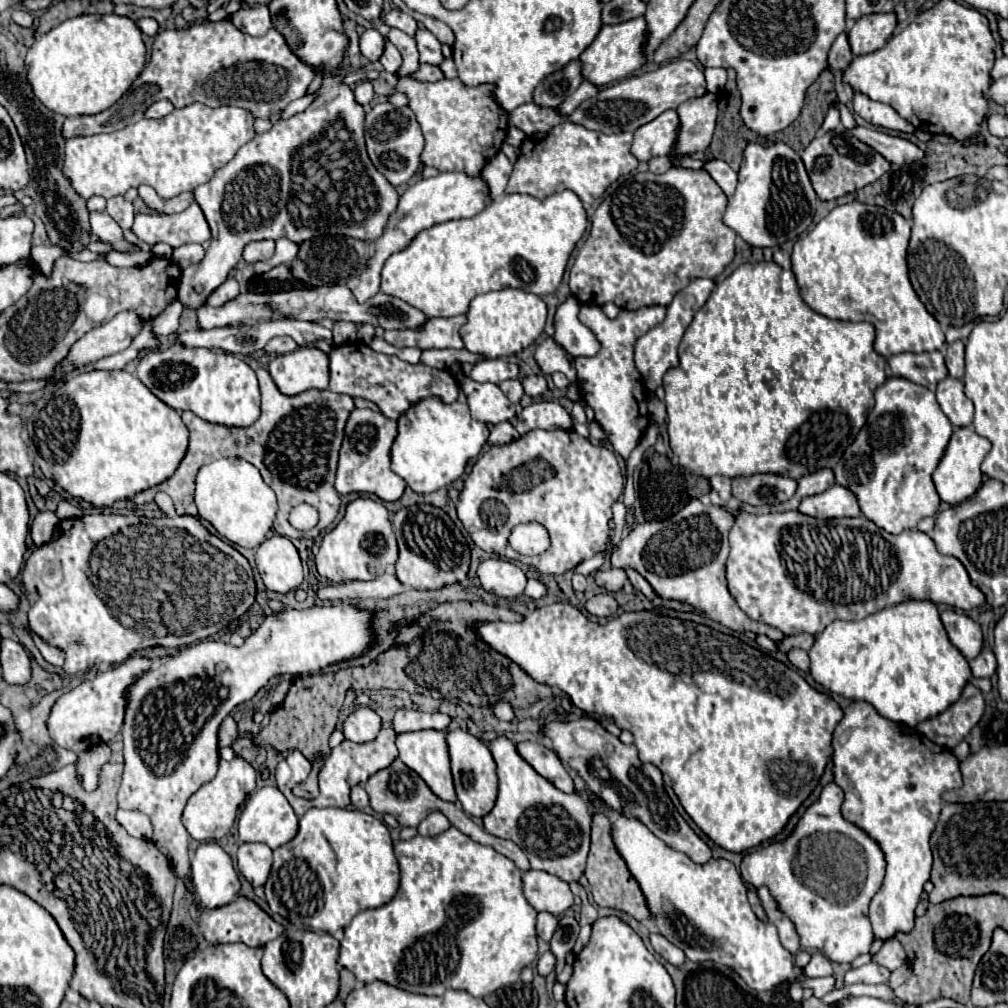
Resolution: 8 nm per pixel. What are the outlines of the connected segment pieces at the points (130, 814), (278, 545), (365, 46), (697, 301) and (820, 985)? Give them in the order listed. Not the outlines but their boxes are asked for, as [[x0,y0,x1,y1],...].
[[116,809,152,839],[256,537,304,593],[360,29,384,61],[634,279,714,389],[802,977,834,997]]

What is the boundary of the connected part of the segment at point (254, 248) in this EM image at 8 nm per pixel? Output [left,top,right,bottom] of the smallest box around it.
[244,239,274,263]

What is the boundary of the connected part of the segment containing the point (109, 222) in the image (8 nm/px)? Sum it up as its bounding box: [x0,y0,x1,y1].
[90,211,140,253]

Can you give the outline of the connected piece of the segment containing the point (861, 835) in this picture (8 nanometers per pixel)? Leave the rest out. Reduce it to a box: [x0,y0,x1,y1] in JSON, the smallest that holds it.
[740,783,886,963]

